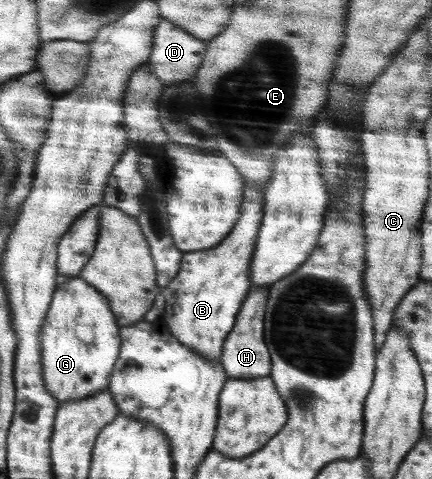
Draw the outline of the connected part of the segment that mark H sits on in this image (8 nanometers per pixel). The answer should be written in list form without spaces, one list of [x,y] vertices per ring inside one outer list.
[[[271,285],[252,286],[252,294],[248,293],[248,302],[244,310],[240,310],[240,322],[235,322],[232,338],[228,338],[228,346],[223,346],[220,362],[226,368],[229,379],[254,379],[267,377],[271,373],[271,351],[267,347],[263,334],[263,322],[266,320],[266,308],[270,297]]]

